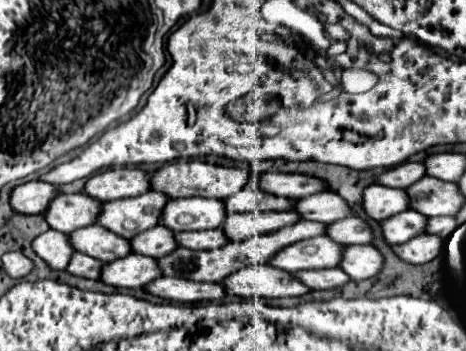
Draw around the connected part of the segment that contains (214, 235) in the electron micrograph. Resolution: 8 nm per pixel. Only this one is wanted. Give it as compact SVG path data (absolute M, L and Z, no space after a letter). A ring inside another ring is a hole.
M180 230L176 233L176 240L182 248L190 250L208 250L220 248L226 244L224 234L218 230Z

